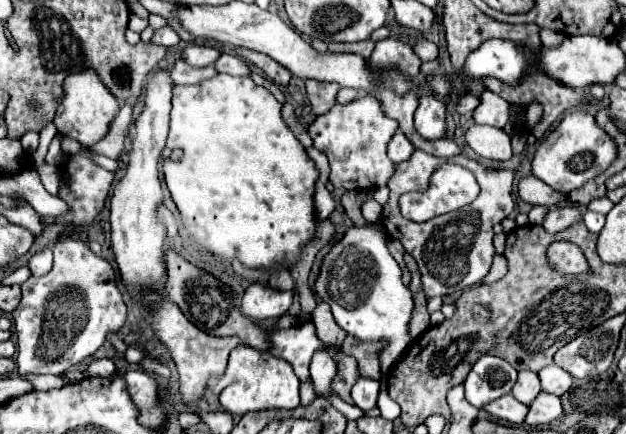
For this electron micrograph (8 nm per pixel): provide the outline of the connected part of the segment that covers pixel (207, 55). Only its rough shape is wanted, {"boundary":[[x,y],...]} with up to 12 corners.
{"boundary":[[188,45],[182,59],[192,67],[212,65],[220,51],[210,45]]}

